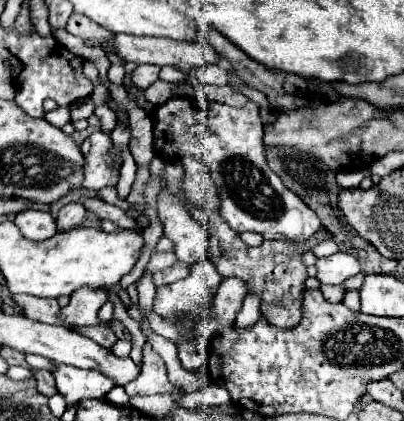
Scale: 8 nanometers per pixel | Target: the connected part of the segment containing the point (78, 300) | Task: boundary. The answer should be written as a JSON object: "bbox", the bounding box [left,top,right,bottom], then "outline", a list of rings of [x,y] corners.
{"bbox":[58,290,110,326],"outline":[[[78,290],[70,298],[70,304],[60,310],[58,318],[62,318],[70,326],[110,326],[110,322],[102,322],[98,318],[98,308],[106,302],[106,290]]]}

